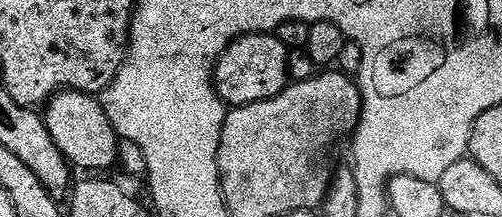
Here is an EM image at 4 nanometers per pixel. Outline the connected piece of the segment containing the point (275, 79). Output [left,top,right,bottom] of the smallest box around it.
[215,33,289,107]

